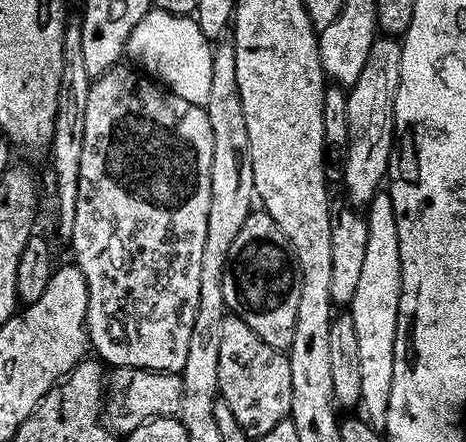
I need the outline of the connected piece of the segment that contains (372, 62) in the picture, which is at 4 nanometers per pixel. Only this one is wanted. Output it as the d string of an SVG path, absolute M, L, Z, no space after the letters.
M378 36L370 48L370 56L366 56L366 64L362 67L362 76L347 91L348 118L349 118L349 142L348 159L345 164L345 174L342 186L348 189L347 201L353 207L360 208L371 202L372 197L381 189L388 173L388 164L394 153L394 100L396 89L400 83L402 72L402 45L395 37Z

